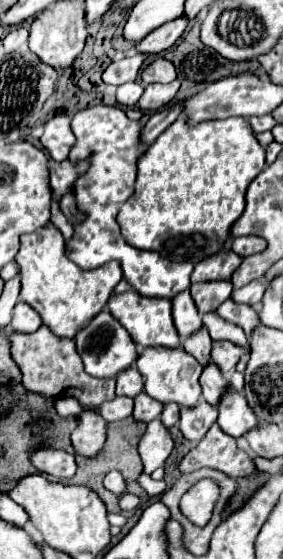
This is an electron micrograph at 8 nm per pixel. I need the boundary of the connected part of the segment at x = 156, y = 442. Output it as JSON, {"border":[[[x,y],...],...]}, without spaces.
{"border":[[[159,419],[147,424],[145,433],[138,443],[138,453],[142,460],[143,472],[150,475],[165,463],[173,449],[173,439]]]}

